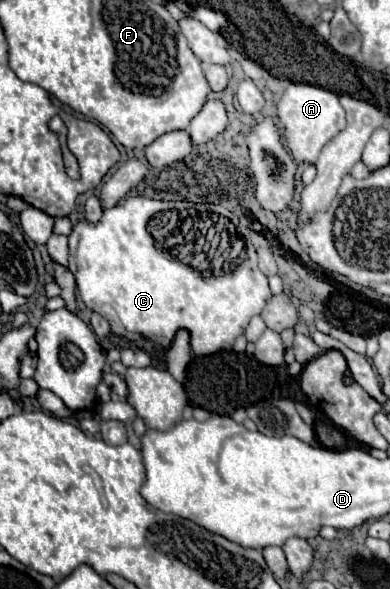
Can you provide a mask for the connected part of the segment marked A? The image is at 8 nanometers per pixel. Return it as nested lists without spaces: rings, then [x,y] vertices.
[[[290,84],[278,100],[278,124],[286,130],[288,150],[296,162],[314,164],[322,146],[332,140],[346,124],[344,108],[338,102],[338,94],[312,84]]]

